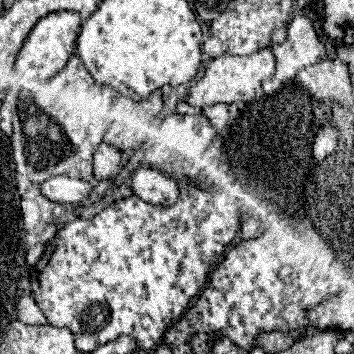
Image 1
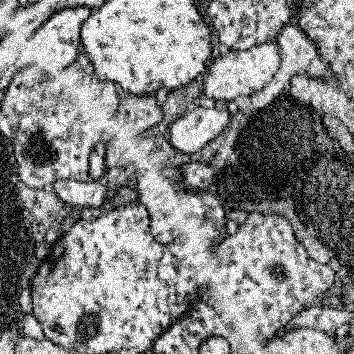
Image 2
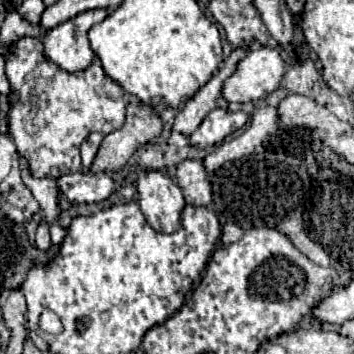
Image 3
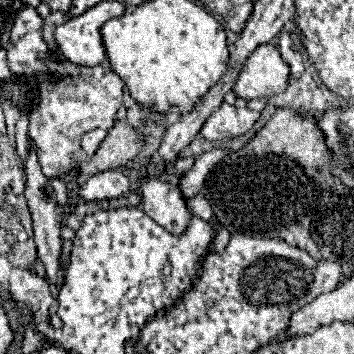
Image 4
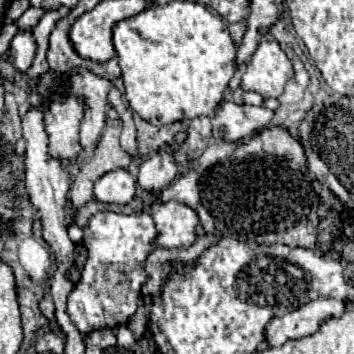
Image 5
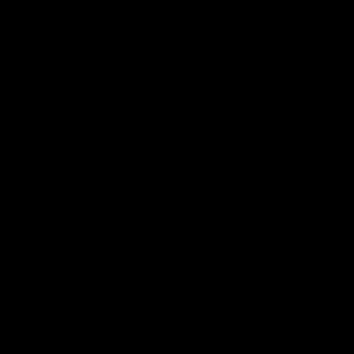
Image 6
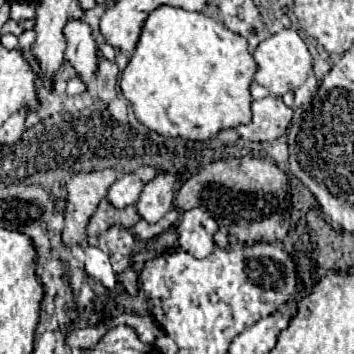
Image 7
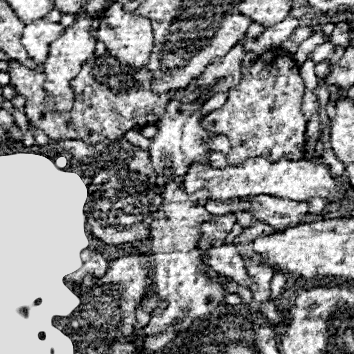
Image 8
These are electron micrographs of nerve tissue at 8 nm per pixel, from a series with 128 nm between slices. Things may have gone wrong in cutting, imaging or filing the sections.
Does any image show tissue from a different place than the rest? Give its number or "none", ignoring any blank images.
8

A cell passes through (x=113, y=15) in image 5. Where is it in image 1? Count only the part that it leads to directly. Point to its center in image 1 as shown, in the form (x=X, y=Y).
(x=46, y=52)

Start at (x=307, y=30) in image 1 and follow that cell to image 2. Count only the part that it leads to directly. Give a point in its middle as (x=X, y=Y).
(x=297, y=51)

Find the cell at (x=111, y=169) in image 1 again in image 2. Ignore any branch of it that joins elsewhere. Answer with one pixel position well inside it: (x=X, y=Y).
(x=97, y=170)

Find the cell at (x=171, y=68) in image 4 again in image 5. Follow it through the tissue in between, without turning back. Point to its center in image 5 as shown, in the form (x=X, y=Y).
(x=176, y=59)

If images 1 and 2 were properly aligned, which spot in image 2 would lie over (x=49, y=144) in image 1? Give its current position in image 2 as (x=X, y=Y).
(x=49, y=147)

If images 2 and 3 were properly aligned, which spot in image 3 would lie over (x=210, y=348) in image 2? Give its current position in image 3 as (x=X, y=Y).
(x=206, y=343)

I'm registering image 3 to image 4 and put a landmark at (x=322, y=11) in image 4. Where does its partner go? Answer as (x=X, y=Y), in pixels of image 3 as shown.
(x=322, y=11)

